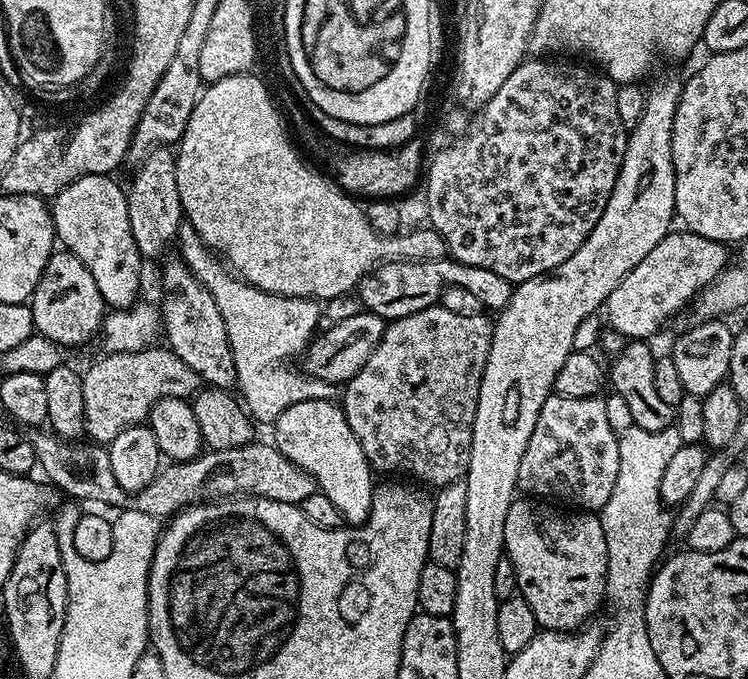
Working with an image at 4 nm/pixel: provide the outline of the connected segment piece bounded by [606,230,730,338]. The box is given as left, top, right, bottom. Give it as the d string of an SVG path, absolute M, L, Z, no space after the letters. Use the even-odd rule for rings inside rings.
M669 231L610 294L606 305L608 320L614 331L628 336L624 338L648 338L644 336L652 335L666 316L676 314L687 305L696 292L706 287L729 261L730 252L728 254L721 241L708 240L697 232L676 231Z

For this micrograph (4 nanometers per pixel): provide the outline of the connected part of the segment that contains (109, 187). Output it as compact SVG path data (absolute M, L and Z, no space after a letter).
M111 175L83 176L67 184L51 201L52 226L67 251L73 252L94 274L105 305L127 307L140 288L142 257L130 230L130 214L125 189L112 181Z

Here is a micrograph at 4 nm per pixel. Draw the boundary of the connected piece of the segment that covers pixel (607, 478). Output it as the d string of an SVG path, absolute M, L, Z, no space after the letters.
M555 394L546 398L542 410L536 415L533 433L520 454L520 464L514 473L517 486L524 491L521 493L532 498L547 498L552 502L565 500L568 504L577 504L580 510L602 510L606 506L614 490L614 482L618 482L620 442L617 429L612 429L608 408L600 399L599 395L566 398Z

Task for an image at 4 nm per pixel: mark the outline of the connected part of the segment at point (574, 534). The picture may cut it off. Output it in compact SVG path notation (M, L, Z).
M520 498L524 500L516 500L513 504L507 505L508 513L506 514L506 526L504 527L504 550L506 559L514 566L514 574L516 575L516 587L519 595L530 606L530 610L534 610L534 618L537 625L544 630L574 630L577 629L584 619L595 610L600 604L600 599L605 599L606 589L608 587L608 551L606 550L606 534L602 530L602 522L599 515L596 514L576 514L580 516L563 516L559 512L559 507L553 506L548 502L537 502L532 498Z

